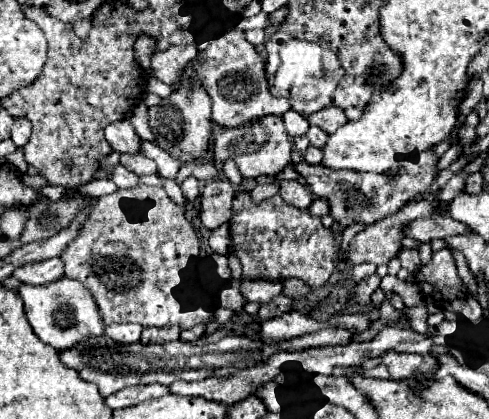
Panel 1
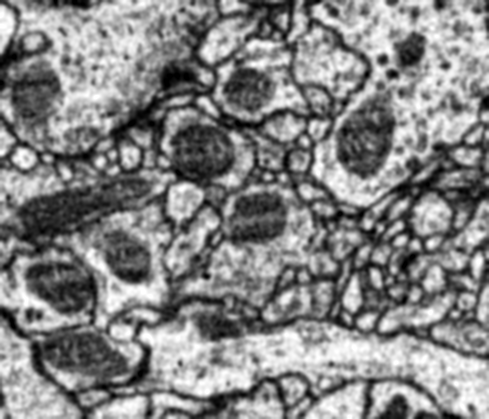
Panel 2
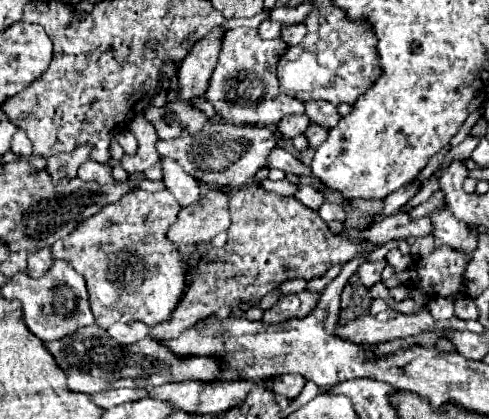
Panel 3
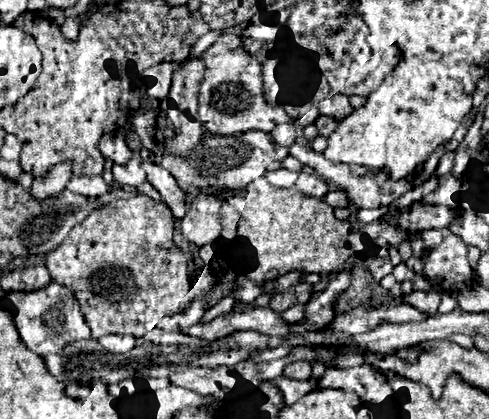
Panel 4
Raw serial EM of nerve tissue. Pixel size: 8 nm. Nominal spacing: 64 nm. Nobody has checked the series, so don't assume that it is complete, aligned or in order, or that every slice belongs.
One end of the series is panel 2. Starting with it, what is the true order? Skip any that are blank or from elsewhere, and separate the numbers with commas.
2, 3, 4, 1

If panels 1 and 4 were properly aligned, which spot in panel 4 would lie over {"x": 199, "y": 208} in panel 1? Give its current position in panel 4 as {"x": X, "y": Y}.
{"x": 189, "y": 219}

